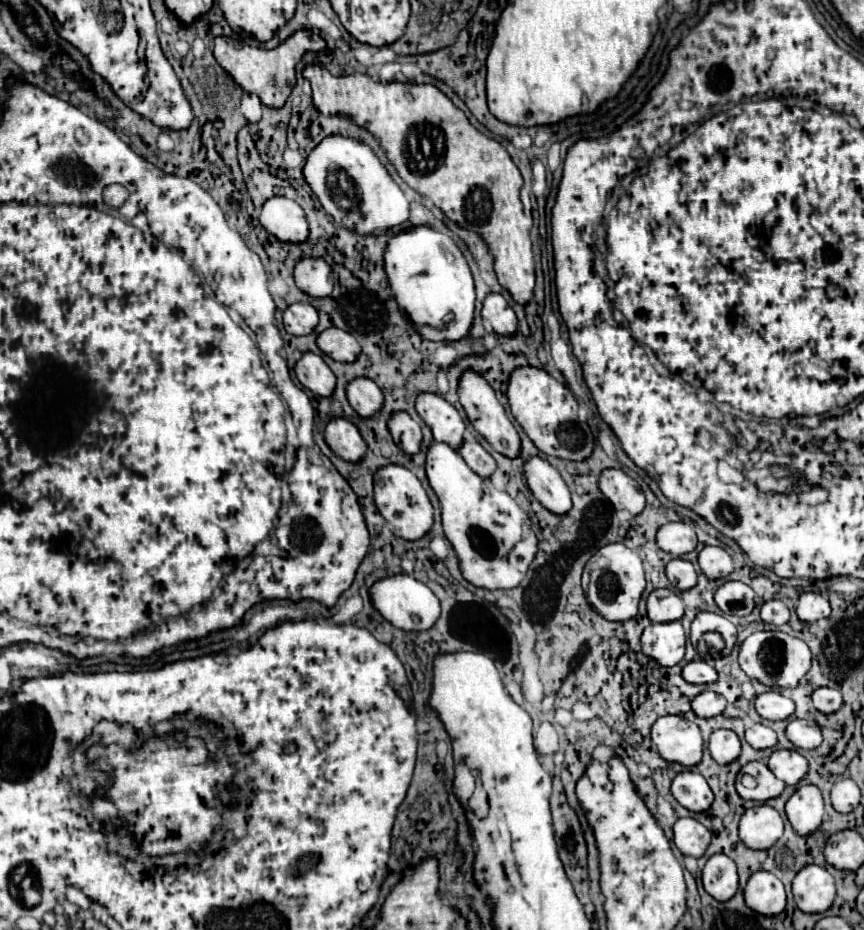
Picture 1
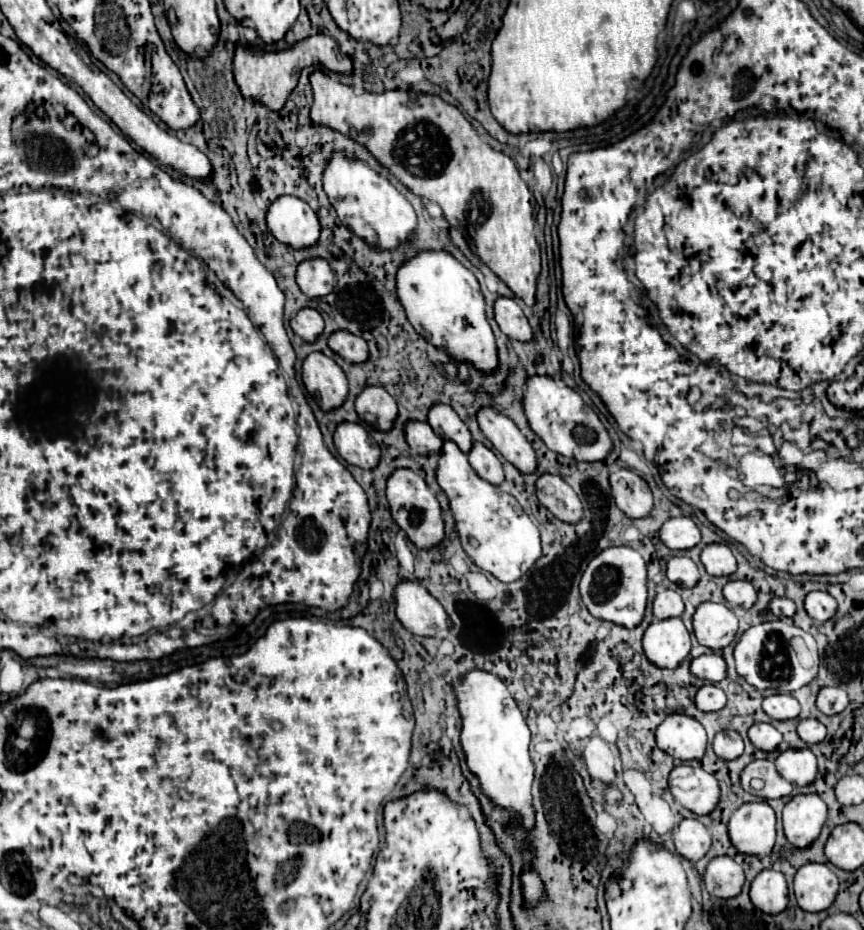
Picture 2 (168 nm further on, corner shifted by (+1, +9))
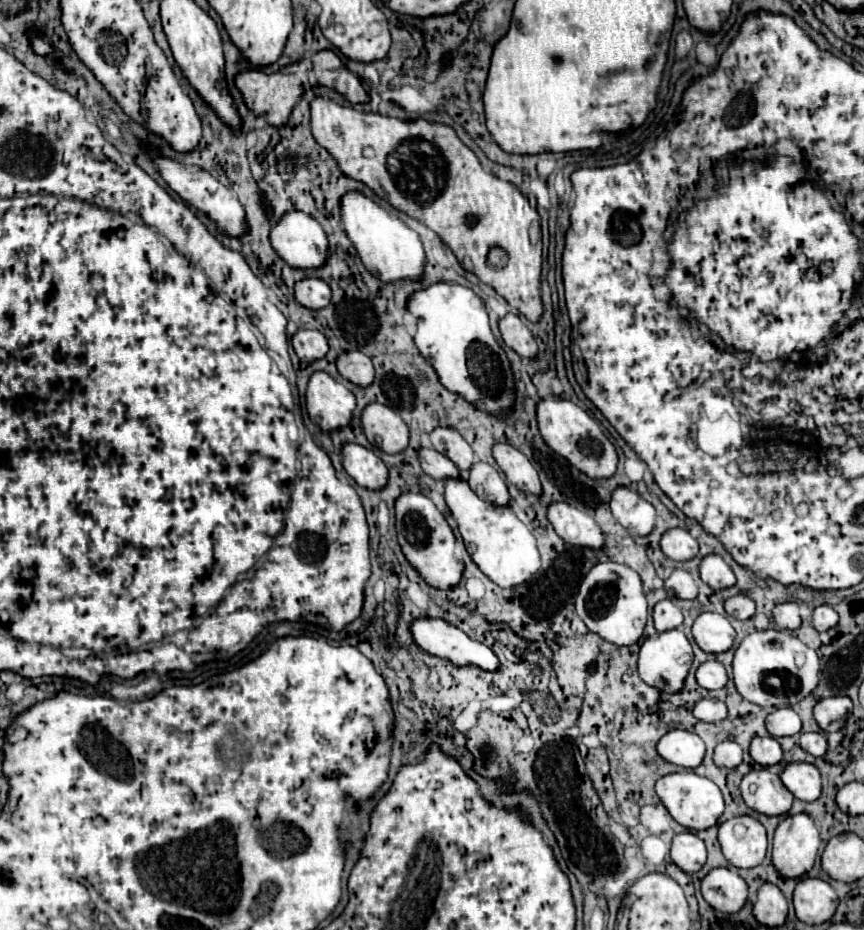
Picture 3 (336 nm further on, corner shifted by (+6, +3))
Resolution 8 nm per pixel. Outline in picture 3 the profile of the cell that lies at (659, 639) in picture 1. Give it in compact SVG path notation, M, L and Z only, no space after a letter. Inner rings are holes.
M670 629L670 631L644 639L638 653L638 673L644 683L656 689L662 689L666 693L676 693L682 689L682 683L684 683L684 677L688 675L692 659L694 659L692 645L686 639L686 635L680 629Z

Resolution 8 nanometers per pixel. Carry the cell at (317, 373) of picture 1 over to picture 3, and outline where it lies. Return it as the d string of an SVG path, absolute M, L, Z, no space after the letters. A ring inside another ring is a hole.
M314 371L306 389L306 409L322 431L340 429L350 423L356 407L354 395L324 371Z

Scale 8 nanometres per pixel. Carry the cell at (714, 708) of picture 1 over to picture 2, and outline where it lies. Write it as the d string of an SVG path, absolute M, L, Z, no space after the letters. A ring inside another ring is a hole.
M703 685L695 697L695 705L699 711L719 711L725 707L725 703L725 693L715 685Z

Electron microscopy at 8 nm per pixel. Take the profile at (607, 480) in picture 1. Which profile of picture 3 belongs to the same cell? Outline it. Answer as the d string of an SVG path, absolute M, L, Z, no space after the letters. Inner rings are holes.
M620 485L612 493L610 509L612 509L612 515L618 519L618 523L632 533L648 535L654 527L654 519L656 519L654 507L646 499L642 499L640 493L628 487Z

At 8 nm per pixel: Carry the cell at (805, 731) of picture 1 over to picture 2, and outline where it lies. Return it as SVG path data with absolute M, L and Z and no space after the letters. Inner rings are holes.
M801 719L797 725L797 733L807 745L813 745L813 743L821 743L825 739L827 729L817 719Z

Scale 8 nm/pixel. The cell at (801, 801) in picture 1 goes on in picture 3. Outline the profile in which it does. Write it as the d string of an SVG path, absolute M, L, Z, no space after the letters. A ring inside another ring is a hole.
M808 813L784 817L774 833L772 861L786 877L798 877L812 869L820 847L820 833Z

